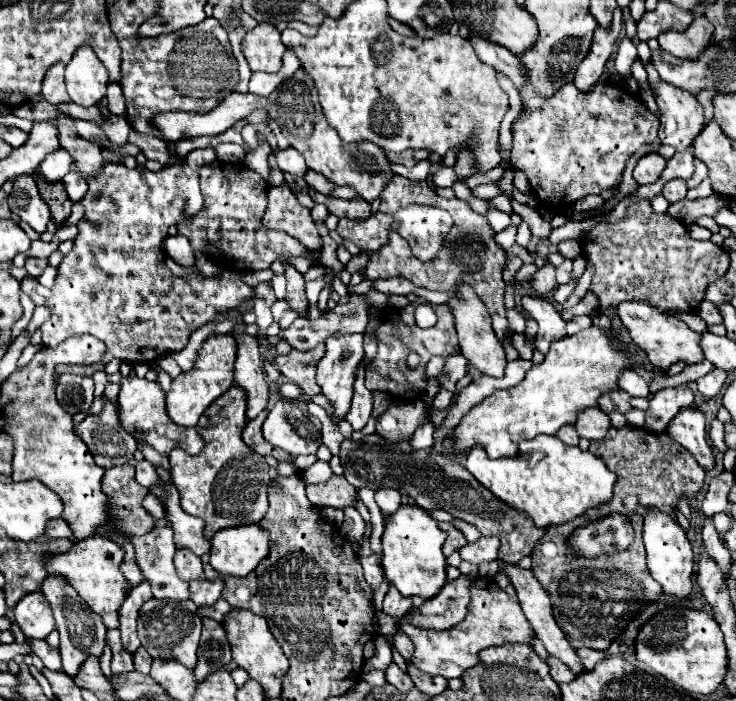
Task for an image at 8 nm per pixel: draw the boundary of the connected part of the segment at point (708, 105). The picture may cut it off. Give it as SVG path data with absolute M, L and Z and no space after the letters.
M712 88L700 90L700 92L696 94L696 100L698 100L698 102L704 106L706 120L711 120L713 118L712 94L716 94L716 90L712 90Z

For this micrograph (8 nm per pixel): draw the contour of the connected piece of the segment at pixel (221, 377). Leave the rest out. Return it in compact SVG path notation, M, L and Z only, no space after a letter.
M230 334L210 336L208 340L204 340L202 348L198 350L194 368L188 372L180 372L172 380L172 388L166 392L166 412L170 420L184 428L196 426L204 410L234 384L234 376L232 376L234 360L236 360L236 340Z

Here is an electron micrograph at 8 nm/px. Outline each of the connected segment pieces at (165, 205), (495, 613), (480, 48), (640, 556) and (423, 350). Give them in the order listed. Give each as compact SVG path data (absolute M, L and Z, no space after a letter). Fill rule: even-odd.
M206 148L190 152L182 166L166 166L160 172L128 170L124 164L108 162L96 176L88 178L90 188L82 198L86 214L78 222L78 236L74 240L72 252L64 256L62 266L58 268L52 296L44 304L50 310L50 320L42 324L42 342L46 348L56 348L60 342L76 334L92 334L106 344L106 354L100 364L106 364L112 358L120 358L130 364L156 362L170 352L180 352L194 332L190 292L184 288L182 280L174 278L198 278L198 328L214 322L220 314L226 314L228 310L238 308L252 298L254 290L232 270L222 272L218 278L208 278L200 272L178 276L166 266L164 240L168 238L168 228L200 212L202 192L198 172L204 164L214 160L216 152Z
M476 580L472 584L472 594L470 594L470 606L466 618L450 628L450 630L424 630L408 624L404 618L400 622L400 630L408 634L408 638L414 642L414 654L412 663L426 672L426 674L440 674L446 680L450 678L460 678L468 668L478 664L478 652L484 648L500 646L506 642L524 642L532 646L534 640L534 630L530 622L524 618L524 612L518 604L516 598L510 598L504 590L500 590L492 580Z
M470 36L476 54L484 64L504 72L520 90L524 112L514 122L514 146L510 154L512 168L526 174L534 196L552 210L572 206L578 198L600 194L612 188L626 168L628 158L646 144L660 148L658 118L644 106L640 98L626 88L614 84L596 84L590 92L580 92L572 82L562 86L552 98L538 102L532 82L526 78L518 58L484 38Z
M630 514L628 518L630 518L630 522L632 522L632 528L634 528L634 542L628 546L628 550L622 550L620 554L604 554L602 558L584 558L584 556L578 556L578 554L574 554L572 552L572 548L568 546L568 538L570 538L570 534L576 530L576 528L580 528L584 522L586 522L586 518L590 518L590 516L582 516L582 518L576 518L576 520L572 520L572 522L568 522L568 524L562 524L562 526L550 526L548 530L546 530L546 534L540 538L540 542L536 544L536 548L532 550L532 572L534 572L534 576L536 576L536 580L540 580L542 582L542 588L550 594L550 600L552 600L552 606L554 606L554 618L556 618L556 622L558 622L558 626L564 630L564 634L566 634L566 638L568 638L568 642L570 642L570 646L572 648L592 648L592 650L606 650L622 632L624 632L624 627L630 621L624 621L624 617L627 618L627 615L622 616L622 618L612 618L612 606L608 604L608 602L640 602L640 604L650 604L650 602L656 602L656 600L660 600L660 596L662 596L662 586L654 580L654 578L650 578L650 574L648 574L648 570L646 570L646 556L644 556L644 544L642 544L642 522L644 522L644 516L642 514Z
M418 298L414 304L408 304L402 310L392 310L382 320L378 330L374 332L374 336L378 338L378 352L366 366L366 388L368 390L388 392L390 396L400 398L400 400L414 400L426 388L426 380L422 380L422 376L424 376L424 366L430 362L430 358L432 356L448 358L450 354L454 354L458 350L458 338L456 338L452 310L448 306L436 306L436 316L438 316L436 326L422 330L414 322L414 308L418 304L426 304L426 302L422 298ZM410 352L420 354L420 364L416 368L410 368L406 362Z

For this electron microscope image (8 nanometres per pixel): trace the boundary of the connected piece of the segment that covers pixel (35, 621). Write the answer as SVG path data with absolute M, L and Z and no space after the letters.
M26 594L14 608L14 620L28 638L46 638L54 630L52 610L44 594Z

